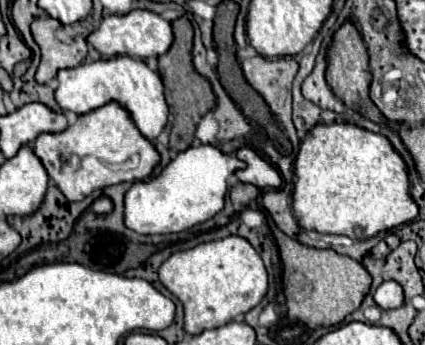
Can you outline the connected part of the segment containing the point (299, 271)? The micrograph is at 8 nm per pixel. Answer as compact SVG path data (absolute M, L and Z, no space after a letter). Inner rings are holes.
M276 228L272 232L278 244L280 260L284 264L282 286L286 296L286 314L290 320L300 320L308 328L336 326L344 322L348 314L360 308L372 282L370 274L360 262L352 260L350 256L340 256L334 250L308 248Z

